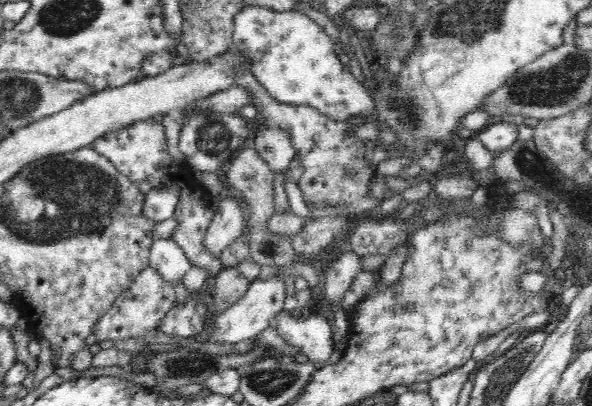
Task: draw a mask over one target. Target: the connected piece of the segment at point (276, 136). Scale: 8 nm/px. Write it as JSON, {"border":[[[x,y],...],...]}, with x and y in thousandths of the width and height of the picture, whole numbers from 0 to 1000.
{"border":[[[461,310],[436,323],[429,355],[439,387],[466,429],[473,421],[480,424],[493,389],[502,382],[490,325],[480,315]]]}

